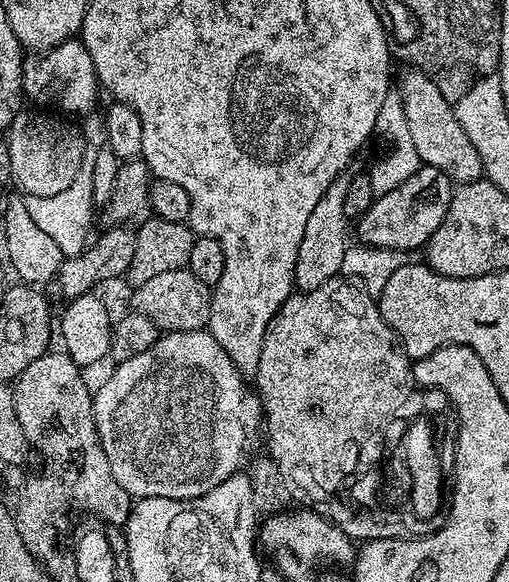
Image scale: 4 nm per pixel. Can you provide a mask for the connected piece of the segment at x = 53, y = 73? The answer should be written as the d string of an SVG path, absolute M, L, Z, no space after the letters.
M71 39L47 49L45 53L27 56L22 62L22 91L27 102L35 101L38 104L35 106L62 115L92 112L100 94L92 55L88 55L81 40Z

